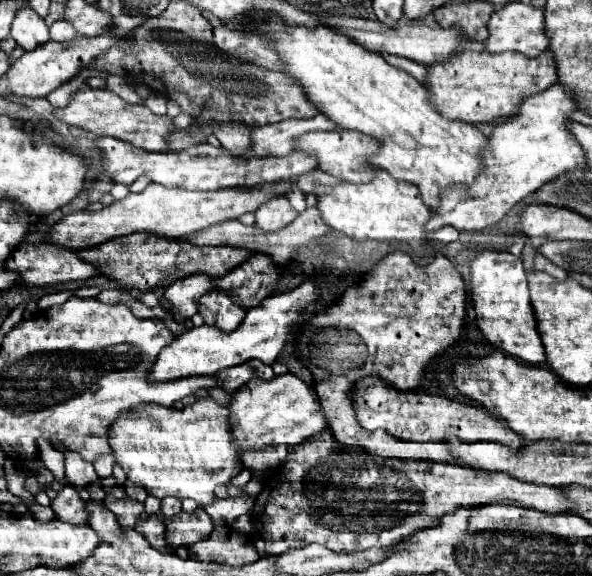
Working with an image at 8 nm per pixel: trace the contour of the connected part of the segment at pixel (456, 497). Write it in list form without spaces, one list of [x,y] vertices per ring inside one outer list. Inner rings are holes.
[[[411,461],[411,481],[417,489],[423,491],[423,503],[433,505],[439,513],[455,511],[459,507],[477,507],[487,503],[523,503],[525,507],[535,507],[547,513],[563,513],[567,511],[567,497],[561,487],[549,485],[535,485],[527,481],[519,481],[505,473],[489,473],[489,471],[475,471],[461,465],[451,463],[433,463],[433,461]],[[467,491],[467,497],[463,497]]]

